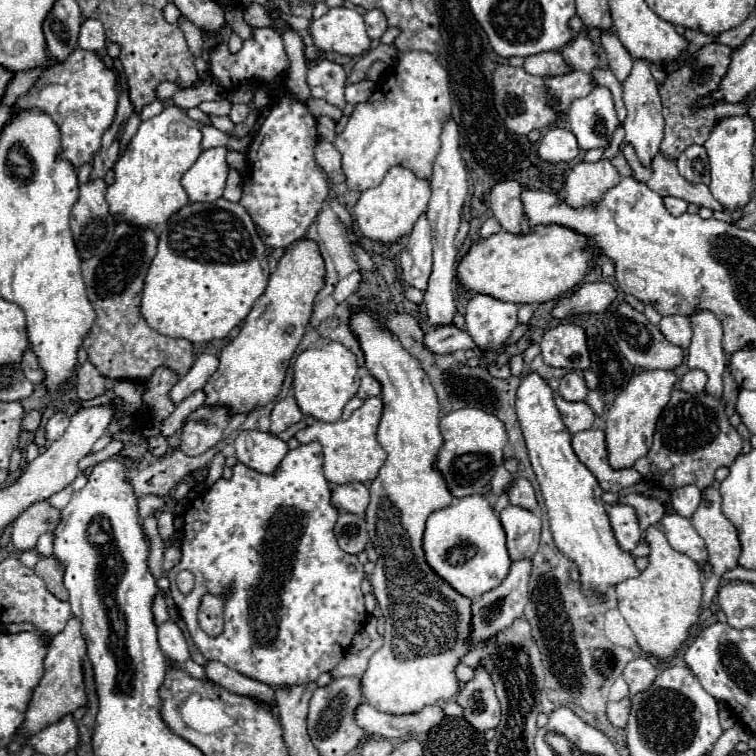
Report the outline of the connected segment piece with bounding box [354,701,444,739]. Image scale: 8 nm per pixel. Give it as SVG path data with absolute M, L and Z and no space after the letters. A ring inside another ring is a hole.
M364 701L356 707L354 719L356 725L366 731L366 735L400 739L416 733L426 733L444 719L444 713L438 705L430 705L414 715L386 715Z

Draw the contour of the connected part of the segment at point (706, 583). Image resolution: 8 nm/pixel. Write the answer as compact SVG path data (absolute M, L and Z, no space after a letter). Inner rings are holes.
M706 487L706 489L702 491L702 501L700 501L698 509L696 509L694 515L692 515L694 529L696 529L698 535L704 539L706 551L708 551L708 561L710 561L712 567L714 567L714 575L704 578L703 580L702 611L706 611L710 608L713 598L719 589L722 573L724 573L726 569L734 569L734 567L738 565L738 551L740 551L740 547L738 547L738 533L734 531L734 525L722 515L722 511L720 511L720 501L722 501L722 497L720 497L718 489Z

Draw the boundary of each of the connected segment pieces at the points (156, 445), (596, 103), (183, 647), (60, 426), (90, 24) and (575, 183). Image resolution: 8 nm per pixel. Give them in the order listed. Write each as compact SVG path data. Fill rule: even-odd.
M156 435L156 437L148 439L148 445L150 445L150 453L152 453L154 457L162 457L162 455L166 455L166 451L168 451L168 441L166 441L166 437L162 437L162 435Z
M596 87L588 97L576 99L568 111L570 129L584 151L608 147L618 125L612 93L606 87Z
M166 621L158 627L158 641L160 641L164 655L168 659L172 659L174 663L182 665L190 659L190 651L188 651L188 643L184 639L184 633L174 621Z
M56 411L46 423L46 439L52 441L52 439L60 437L66 431L68 423L70 423L70 415L66 415L64 411Z
M86 19L80 27L80 37L78 37L78 47L86 51L100 51L106 45L106 35L104 27L98 19Z
M610 161L598 163L578 163L564 181L566 203L574 209L596 205L602 201L610 187L620 183L620 175Z

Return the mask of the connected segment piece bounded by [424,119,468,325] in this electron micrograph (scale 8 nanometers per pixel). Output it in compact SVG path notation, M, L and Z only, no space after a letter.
M448 119L444 131L442 131L442 149L434 163L432 173L432 197L428 205L428 219L432 225L432 245L434 245L434 265L428 279L428 287L424 291L424 303L428 321L432 325L450 325L452 317L456 315L456 303L454 303L454 267L456 267L456 249L454 249L454 237L460 225L460 211L466 201L468 193L468 177L466 167L458 151L458 127L452 119Z

